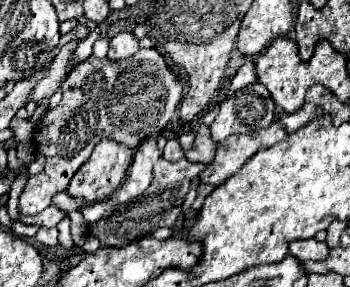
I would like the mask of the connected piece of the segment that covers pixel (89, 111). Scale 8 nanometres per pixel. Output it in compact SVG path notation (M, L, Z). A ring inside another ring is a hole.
M148 48L120 62L86 58L80 66L72 68L62 84L62 92L62 102L48 110L34 134L38 150L46 156L46 168L38 176L28 178L20 194L18 208L24 214L38 214L50 206L52 196L66 190L72 174L88 160L92 148L102 138L112 138L124 146L136 148L142 140L160 132L180 104L184 80L174 74L156 48Z

